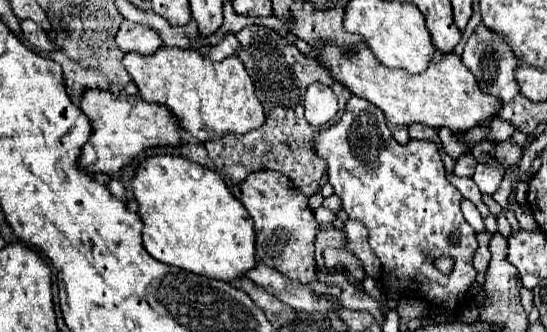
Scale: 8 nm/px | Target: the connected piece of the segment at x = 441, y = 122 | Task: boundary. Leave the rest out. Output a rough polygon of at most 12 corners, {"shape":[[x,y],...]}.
{"shape":[[366,43],[324,45],[320,63],[394,125],[466,133],[502,101],[456,53],[420,75]]}

